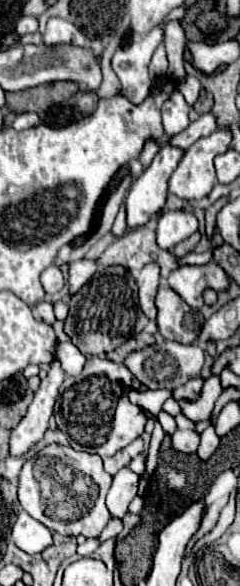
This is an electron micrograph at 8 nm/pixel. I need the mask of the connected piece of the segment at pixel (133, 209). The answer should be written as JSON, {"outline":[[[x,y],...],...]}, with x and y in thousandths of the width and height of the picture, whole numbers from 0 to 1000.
{"outline":[[[667,253],[633,280],[592,294],[583,304],[550,311],[517,341],[525,392],[608,386],[633,375],[633,369],[650,369],[683,355],[700,338],[700,307],[733,290],[758,263],[767,259],[750,253]]]}

